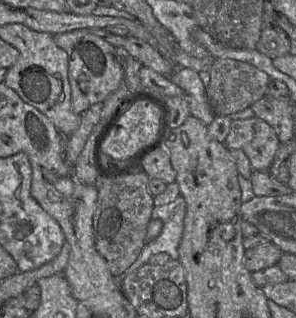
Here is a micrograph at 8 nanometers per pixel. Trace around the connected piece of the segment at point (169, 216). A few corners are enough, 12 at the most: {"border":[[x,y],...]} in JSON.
{"border":[[180,195],[153,207],[163,222],[161,233],[145,244],[133,264],[116,277],[148,263],[155,254],[179,259],[186,203]]}

